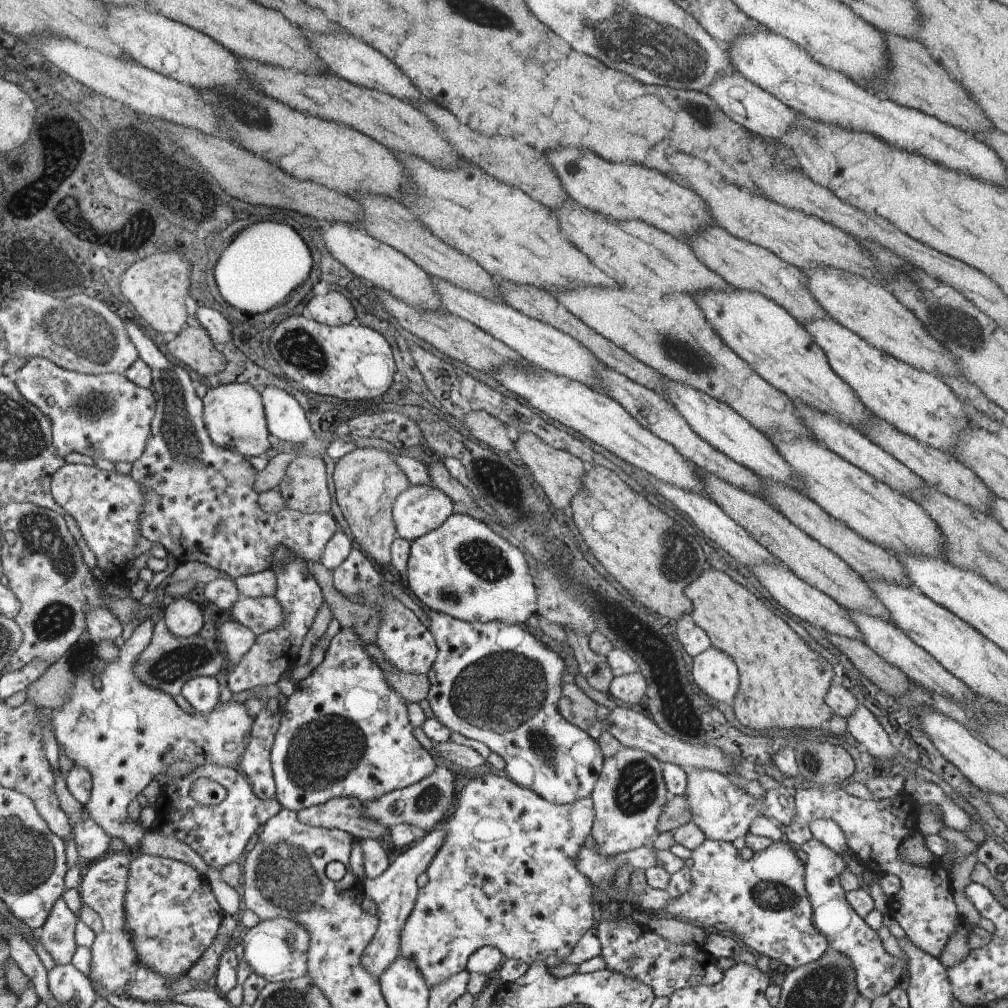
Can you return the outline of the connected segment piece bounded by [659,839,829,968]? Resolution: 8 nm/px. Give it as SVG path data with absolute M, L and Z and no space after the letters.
M705 841L691 852L692 867L689 868L692 886L680 898L660 911L659 915L684 920L708 931L714 930L714 924L725 924L745 948L754 954L764 954L773 963L782 962L788 968L796 968L814 962L829 950L828 940L822 936L812 922L812 906L805 888L805 864L796 856L796 847L790 842L778 841L768 848L755 852L751 859L744 860L733 843Z

